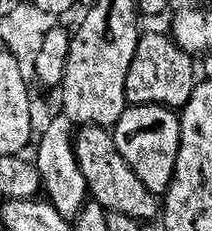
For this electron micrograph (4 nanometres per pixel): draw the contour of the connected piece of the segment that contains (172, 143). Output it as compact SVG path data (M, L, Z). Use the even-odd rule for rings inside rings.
M138 103L126 106L119 121L111 128L115 149L119 149L119 157L127 161L131 173L135 173L135 177L139 177L143 185L147 185L150 193L158 197L164 196L169 182L173 180L175 157L179 153L180 132L181 120L174 108Z

